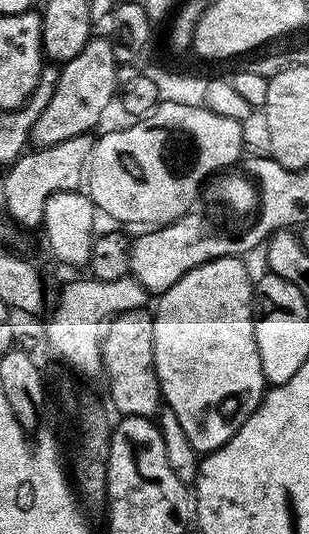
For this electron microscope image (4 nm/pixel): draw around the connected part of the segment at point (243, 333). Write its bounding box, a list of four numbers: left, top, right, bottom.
[153,256,267,454]

